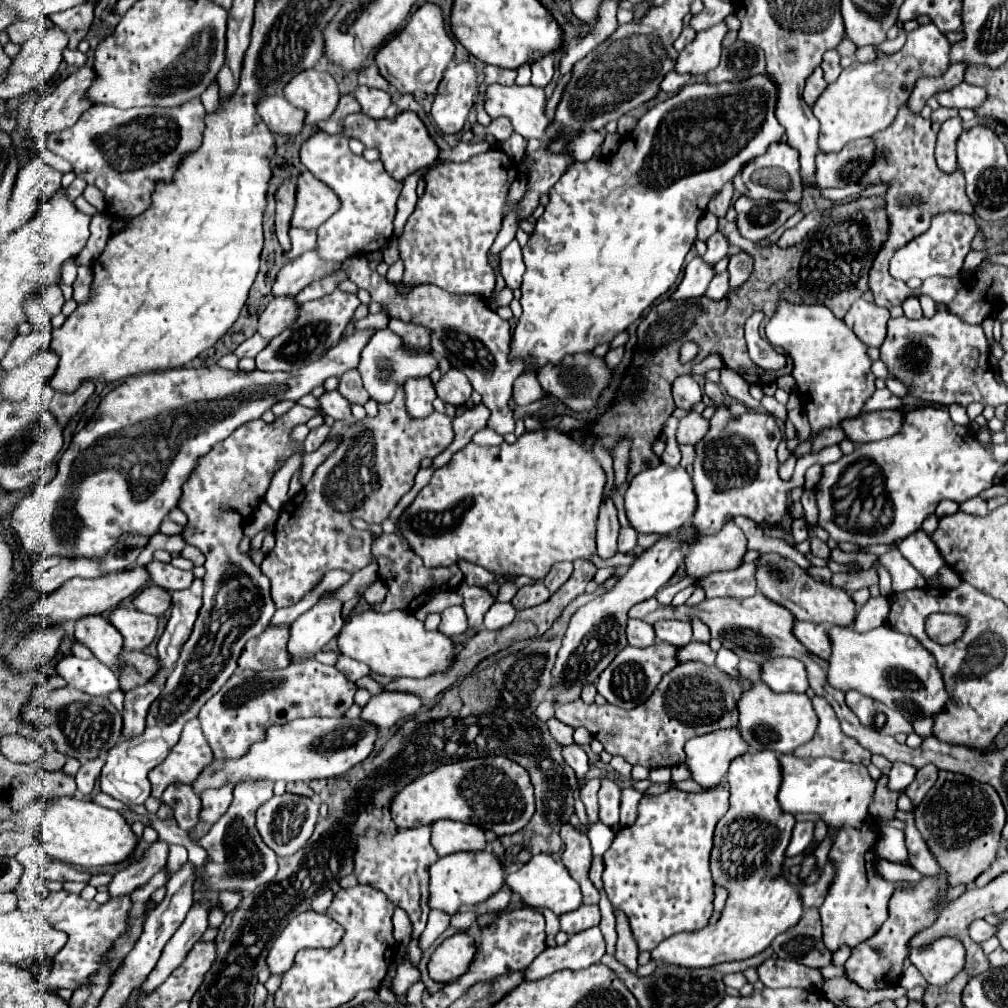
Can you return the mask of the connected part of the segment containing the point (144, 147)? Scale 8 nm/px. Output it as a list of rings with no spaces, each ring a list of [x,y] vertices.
[[[201,98],[187,100],[177,108],[119,110],[107,104],[93,104],[73,128],[49,134],[45,146],[71,162],[77,178],[103,192],[107,214],[113,220],[117,216],[139,216],[151,204],[153,180],[169,180],[181,156],[201,144],[203,110]]]

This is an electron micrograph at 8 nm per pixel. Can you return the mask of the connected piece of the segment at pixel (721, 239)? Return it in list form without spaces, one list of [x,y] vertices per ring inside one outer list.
[[[715,232],[715,234],[707,240],[707,252],[705,252],[703,260],[709,262],[709,264],[717,264],[721,258],[725,258],[725,256],[733,256],[733,254],[737,254],[741,251],[742,249],[731,246],[731,242],[727,240],[725,234]]]

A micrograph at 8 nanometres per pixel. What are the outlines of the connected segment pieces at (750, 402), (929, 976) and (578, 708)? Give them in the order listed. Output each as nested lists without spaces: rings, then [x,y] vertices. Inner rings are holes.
[[[723,368],[721,370],[721,386],[731,398],[735,398],[737,402],[743,402],[747,408],[751,408],[751,410],[761,408],[761,404],[749,394],[749,384],[737,372],[733,372],[729,368]]]
[[[945,936],[929,944],[929,948],[909,952],[909,960],[929,984],[943,986],[963,968],[965,948],[957,938]]]
[[[685,662],[663,676],[645,704],[629,712],[613,704],[585,704],[579,698],[561,704],[555,716],[573,728],[587,728],[611,756],[623,756],[629,764],[641,764],[649,770],[659,766],[671,768],[685,760],[683,746],[689,738],[737,726],[737,700],[741,692],[741,686],[719,668],[701,662]]]

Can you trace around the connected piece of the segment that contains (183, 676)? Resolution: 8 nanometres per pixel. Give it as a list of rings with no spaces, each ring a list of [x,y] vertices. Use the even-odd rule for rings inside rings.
[[[295,404],[273,424],[265,424],[263,420],[243,424],[227,440],[213,446],[185,482],[183,496],[177,506],[189,518],[183,528],[187,544],[197,546],[207,558],[203,606],[191,638],[181,650],[175,670],[169,674],[159,698],[149,708],[145,732],[141,736],[133,736],[133,740],[123,740],[109,750],[109,758],[99,776],[103,794],[109,794],[123,804],[143,804],[149,798],[149,772],[161,764],[173,744],[177,744],[187,720],[195,718],[201,706],[233,676],[245,642],[251,636],[259,636],[269,626],[277,610],[271,600],[269,578],[261,574],[259,566],[255,566],[249,556],[239,556],[237,544],[243,538],[243,524],[263,500],[279,460],[304,452],[303,444],[289,440],[291,428],[317,414],[319,410]]]

